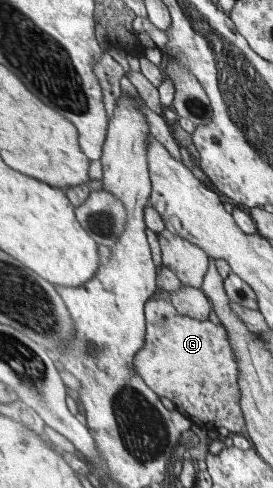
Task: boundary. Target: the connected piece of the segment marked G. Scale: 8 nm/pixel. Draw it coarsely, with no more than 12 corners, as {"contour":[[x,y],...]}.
{"contour":[[151,299],[134,366],[178,412],[246,427],[223,323]]}

